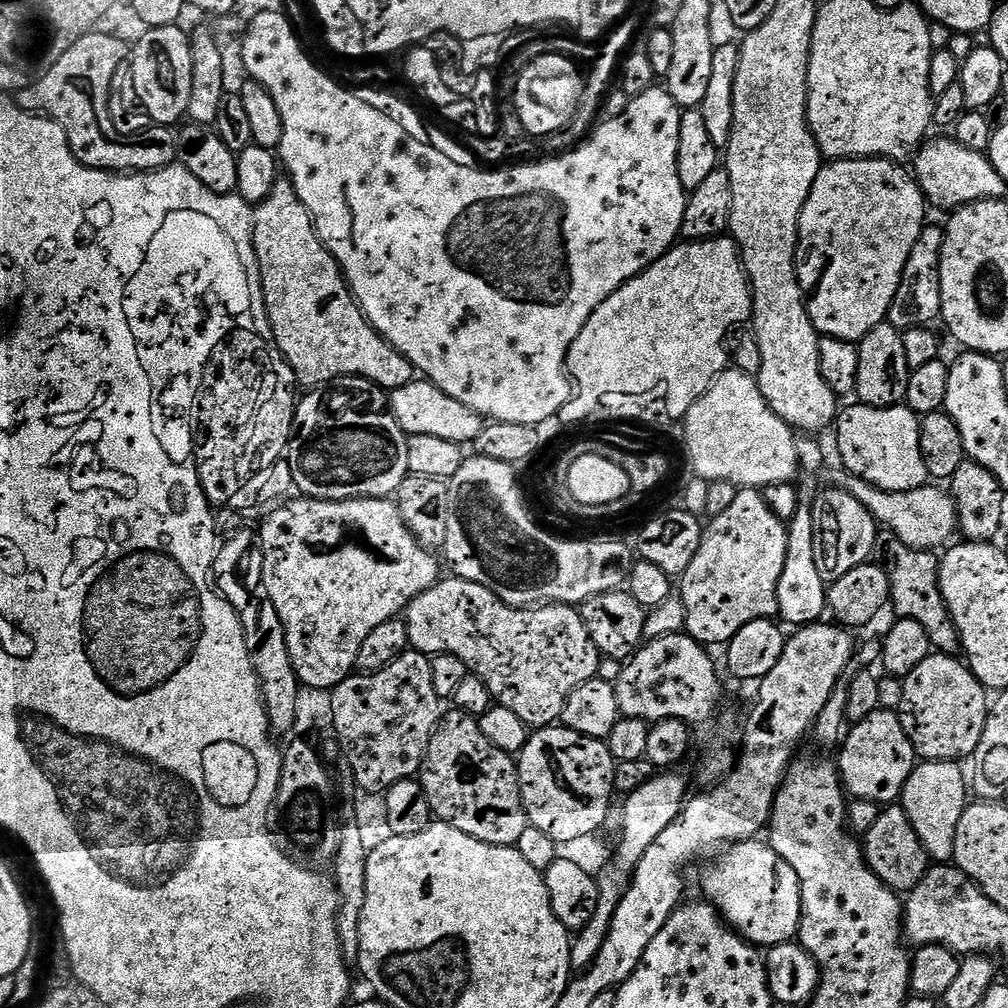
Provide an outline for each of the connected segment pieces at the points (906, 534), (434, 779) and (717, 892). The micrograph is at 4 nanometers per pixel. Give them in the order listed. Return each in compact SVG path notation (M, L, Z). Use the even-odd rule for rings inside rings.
M848 474L845 477L842 481L844 491L858 498L858 502L862 502L862 506L866 506L868 513L876 519L877 525L881 529L889 528L892 531L891 535L906 546L940 550L953 539L952 535L954 537L957 535L956 502L945 489L944 492L940 489L943 487L925 486L905 492L887 492L857 476Z
M452 710L441 719L428 744L418 781L428 796L433 817L439 823L462 830L462 834L470 834L470 838L510 848L522 838L522 830L530 826L520 793L517 761L509 753L498 750L498 746L482 734L475 716Z
M763 839L731 845L700 876L703 899L720 913L723 923L743 940L767 950L797 939L802 890L798 874Z

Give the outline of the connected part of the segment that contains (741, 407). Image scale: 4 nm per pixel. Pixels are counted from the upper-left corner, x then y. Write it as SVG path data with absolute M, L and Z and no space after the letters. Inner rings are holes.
M735 370L723 372L710 390L690 406L682 431L692 472L706 481L725 480L762 490L778 482L795 481L800 472L797 437L787 422L770 410L757 377Z

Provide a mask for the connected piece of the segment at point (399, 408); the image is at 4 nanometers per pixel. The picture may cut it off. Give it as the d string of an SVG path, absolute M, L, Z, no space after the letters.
M423 378L410 381L406 386L393 388L390 392L390 411L398 426L408 436L431 434L434 438L446 438L461 446L471 445L482 434L485 417L478 415L469 404L450 398L437 384Z

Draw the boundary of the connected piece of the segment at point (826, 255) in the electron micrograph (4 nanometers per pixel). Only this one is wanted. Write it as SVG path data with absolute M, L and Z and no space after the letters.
M849 158L847 160L834 160L821 167L818 178L814 178L814 186L806 198L806 206L802 206L800 215L800 237L796 243L796 273L800 288L806 296L810 322L816 327L821 336L833 336L843 340L859 342L863 340L870 330L888 319L888 311L894 302L894 294L898 294L898 286L902 282L902 270L906 270L906 258L910 258L910 250L914 250L914 242L918 242L918 234L926 227L924 208L926 201L924 194L916 183L911 171L903 172L899 163L887 158Z

